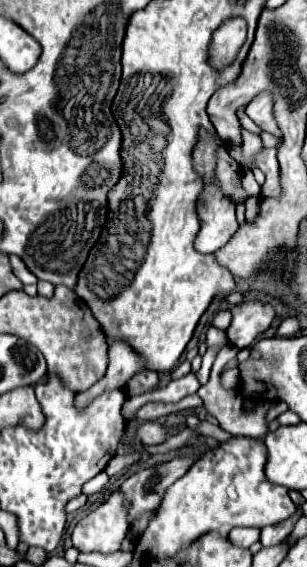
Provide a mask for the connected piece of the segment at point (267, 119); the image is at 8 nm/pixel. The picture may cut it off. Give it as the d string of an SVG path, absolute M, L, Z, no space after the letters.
M265 92L261 96L254 98L246 107L246 114L265 132L275 134L281 140L281 132L273 120L273 104L271 104L271 94Z

